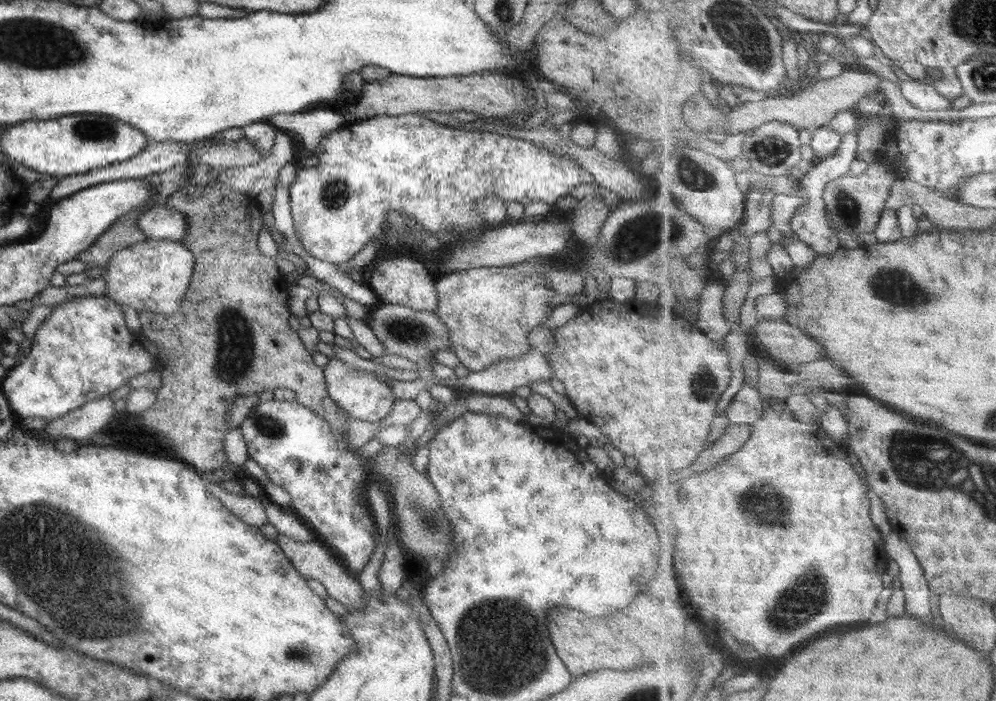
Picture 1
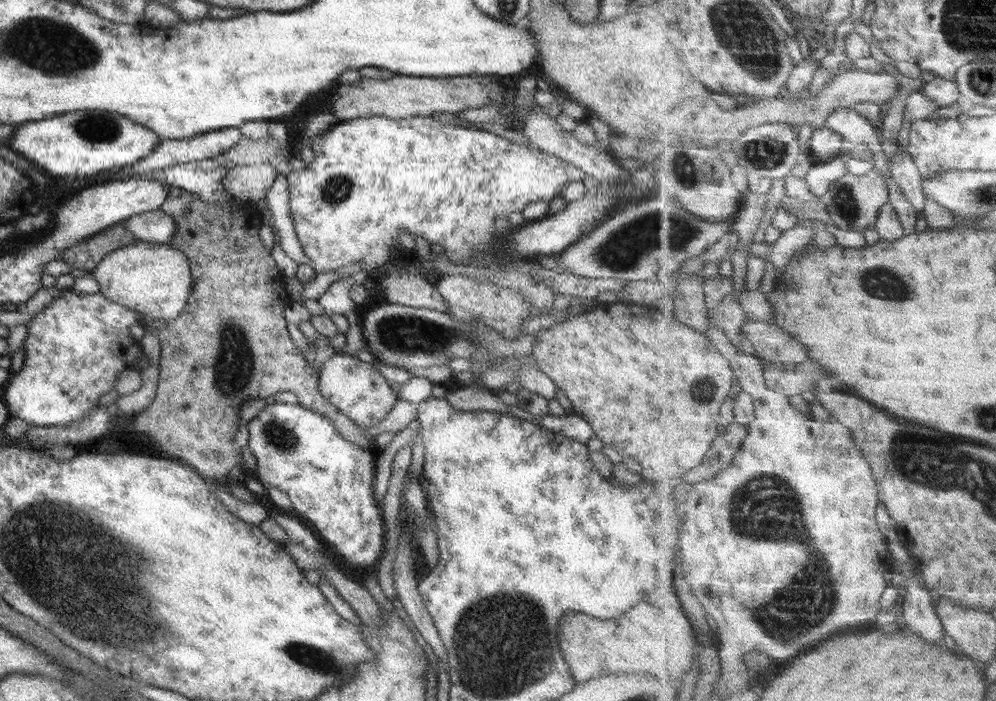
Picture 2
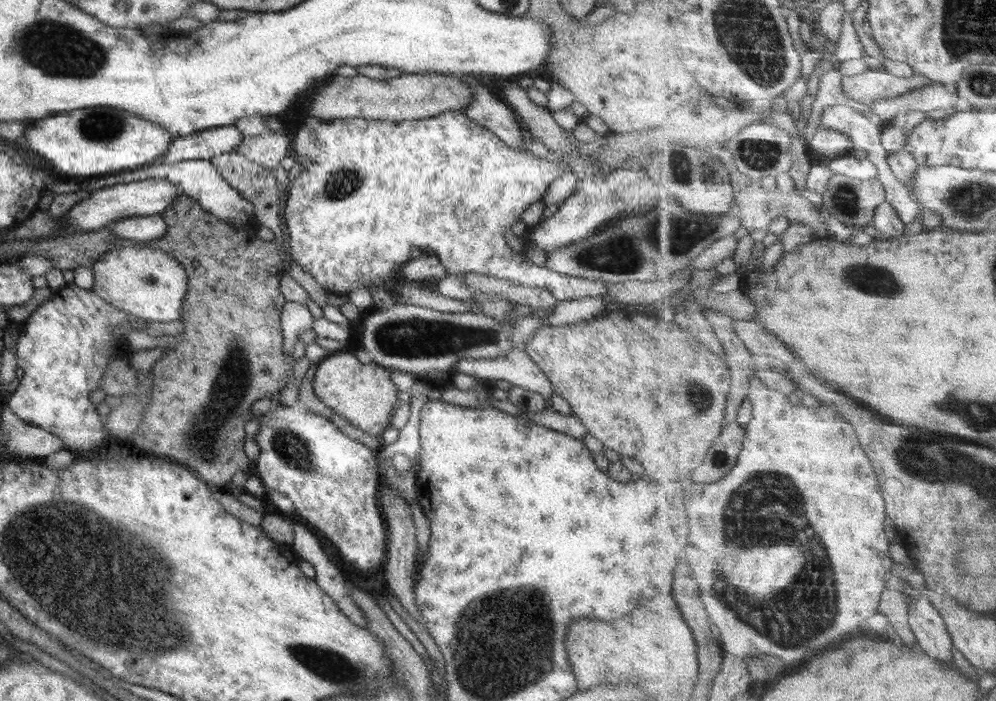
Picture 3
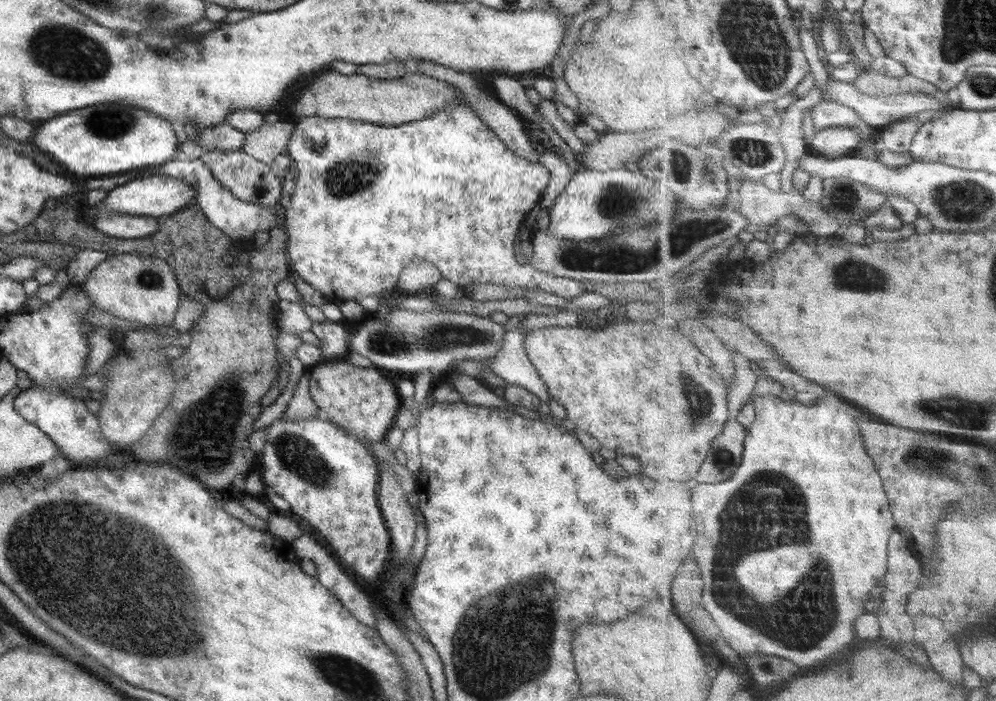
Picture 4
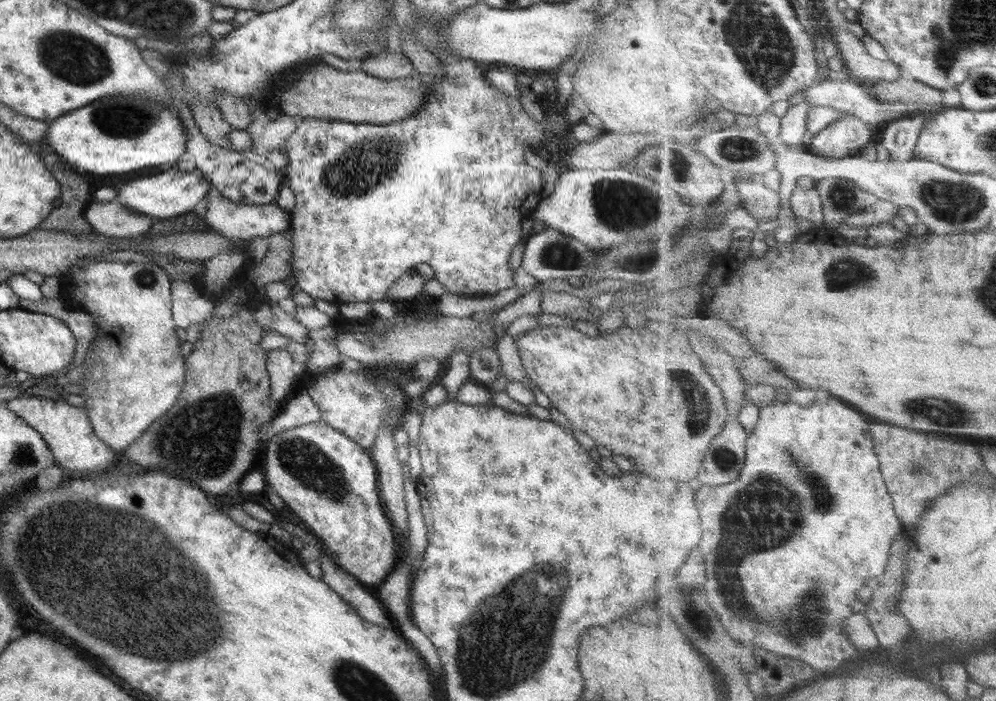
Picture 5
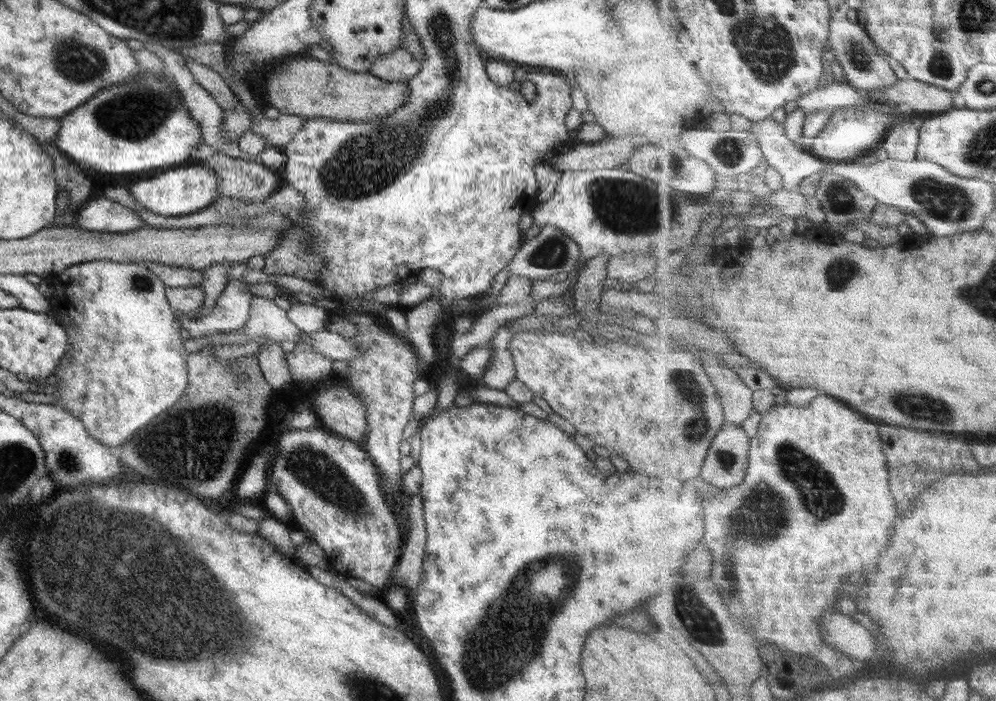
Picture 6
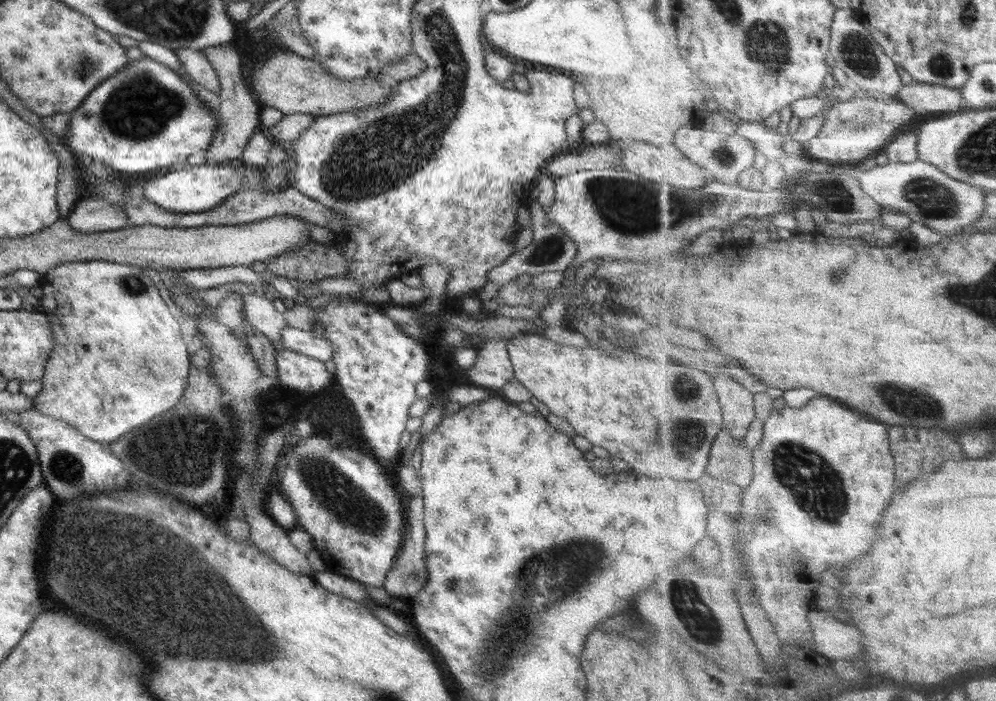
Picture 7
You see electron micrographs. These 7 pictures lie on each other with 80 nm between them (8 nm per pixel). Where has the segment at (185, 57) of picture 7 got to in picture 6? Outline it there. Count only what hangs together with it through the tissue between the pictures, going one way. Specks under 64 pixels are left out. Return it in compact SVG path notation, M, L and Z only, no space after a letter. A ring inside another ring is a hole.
M188 58L186 67L189 69L191 76L198 85L201 85L209 94L214 96L217 104L223 109L232 109L236 103L234 94L223 81L221 76L217 75L211 68L195 62Z

